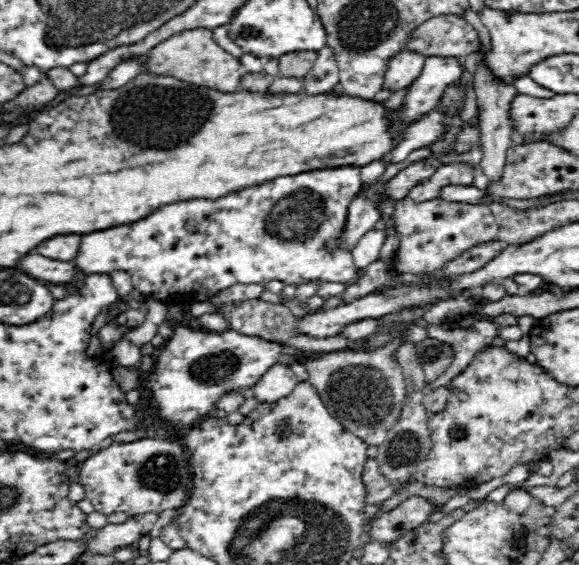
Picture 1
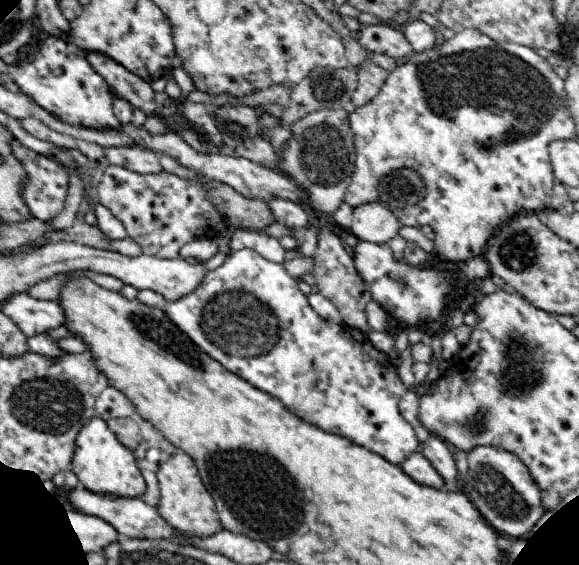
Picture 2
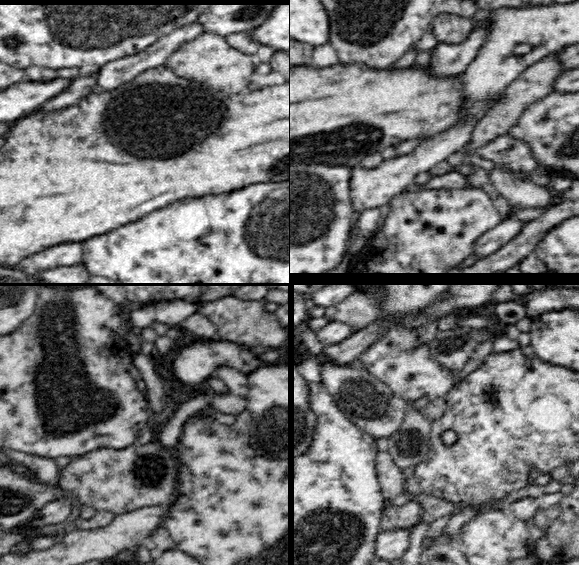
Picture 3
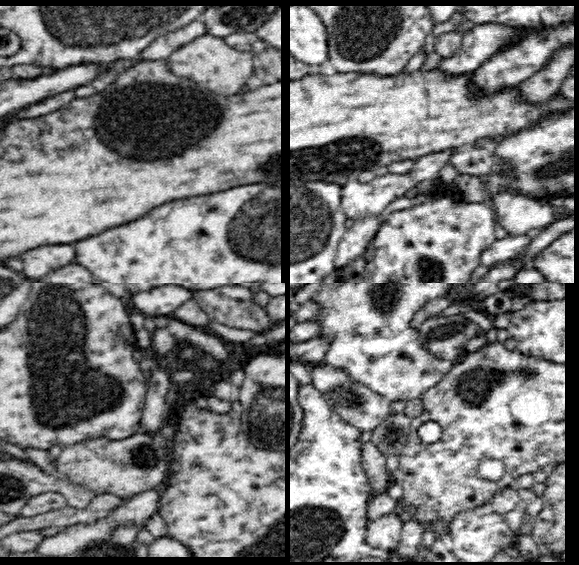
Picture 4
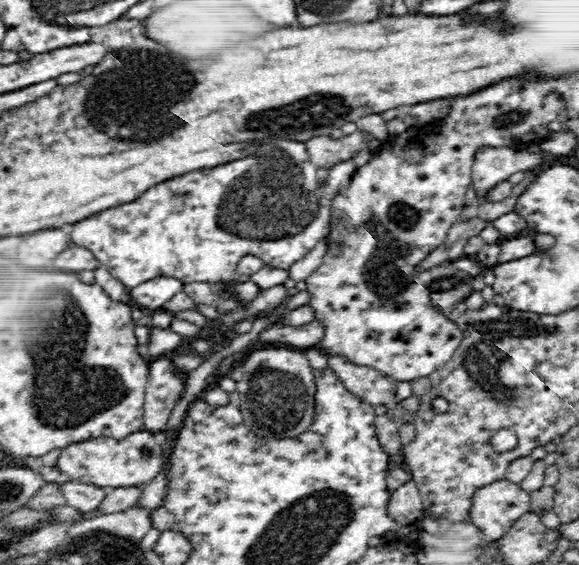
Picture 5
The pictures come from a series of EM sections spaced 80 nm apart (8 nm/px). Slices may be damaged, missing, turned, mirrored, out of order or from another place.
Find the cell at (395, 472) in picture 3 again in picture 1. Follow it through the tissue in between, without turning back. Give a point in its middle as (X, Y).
(377, 488)

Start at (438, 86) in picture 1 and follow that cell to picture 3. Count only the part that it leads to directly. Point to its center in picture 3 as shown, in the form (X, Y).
(448, 60)

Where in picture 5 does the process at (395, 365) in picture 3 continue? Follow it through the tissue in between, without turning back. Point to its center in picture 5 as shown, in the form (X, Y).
(373, 292)

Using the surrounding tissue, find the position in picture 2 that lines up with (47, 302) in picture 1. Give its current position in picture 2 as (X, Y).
(470, 445)

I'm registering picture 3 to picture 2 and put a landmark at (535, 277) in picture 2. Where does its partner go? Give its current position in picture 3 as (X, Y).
(123, 468)

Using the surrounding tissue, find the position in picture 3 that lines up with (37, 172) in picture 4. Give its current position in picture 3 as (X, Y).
(45, 170)

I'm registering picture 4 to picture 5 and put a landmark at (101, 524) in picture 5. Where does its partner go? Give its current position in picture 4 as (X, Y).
(93, 526)

